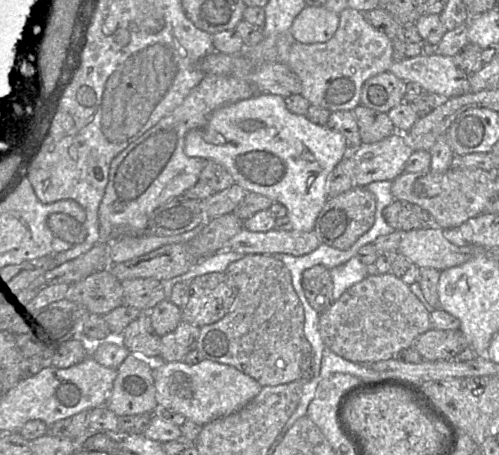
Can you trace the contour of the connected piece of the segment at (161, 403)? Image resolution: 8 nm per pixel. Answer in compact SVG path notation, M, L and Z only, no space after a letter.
M203 359L198 364L159 362L154 365L155 396L159 409L182 414L187 420L205 424L236 413L252 401L262 386L234 366Z

